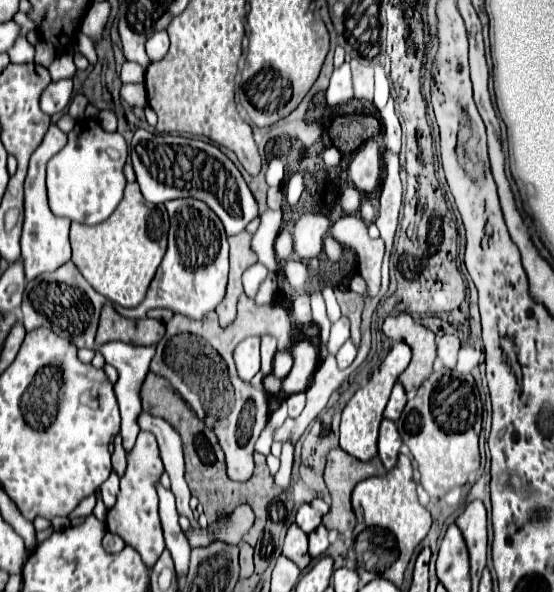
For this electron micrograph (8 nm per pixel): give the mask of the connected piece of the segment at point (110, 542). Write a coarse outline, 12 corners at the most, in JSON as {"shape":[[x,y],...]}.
{"shape":[[106,532],[102,546],[106,552],[120,552],[126,544],[118,534]]}

